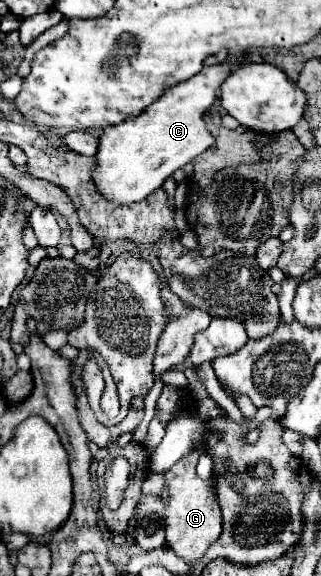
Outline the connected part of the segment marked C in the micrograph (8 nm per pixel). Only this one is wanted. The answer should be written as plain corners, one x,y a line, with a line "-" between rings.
241,63
203,67
185,83
169,87
137,117
127,117
127,121
119,125
105,127
95,155
97,167
93,167
97,191
115,205
139,203
153,191
161,189
165,179
171,177
175,169
181,169
197,155
207,151
215,143
215,137
207,131
203,115
217,99
221,83
237,67
241,67

